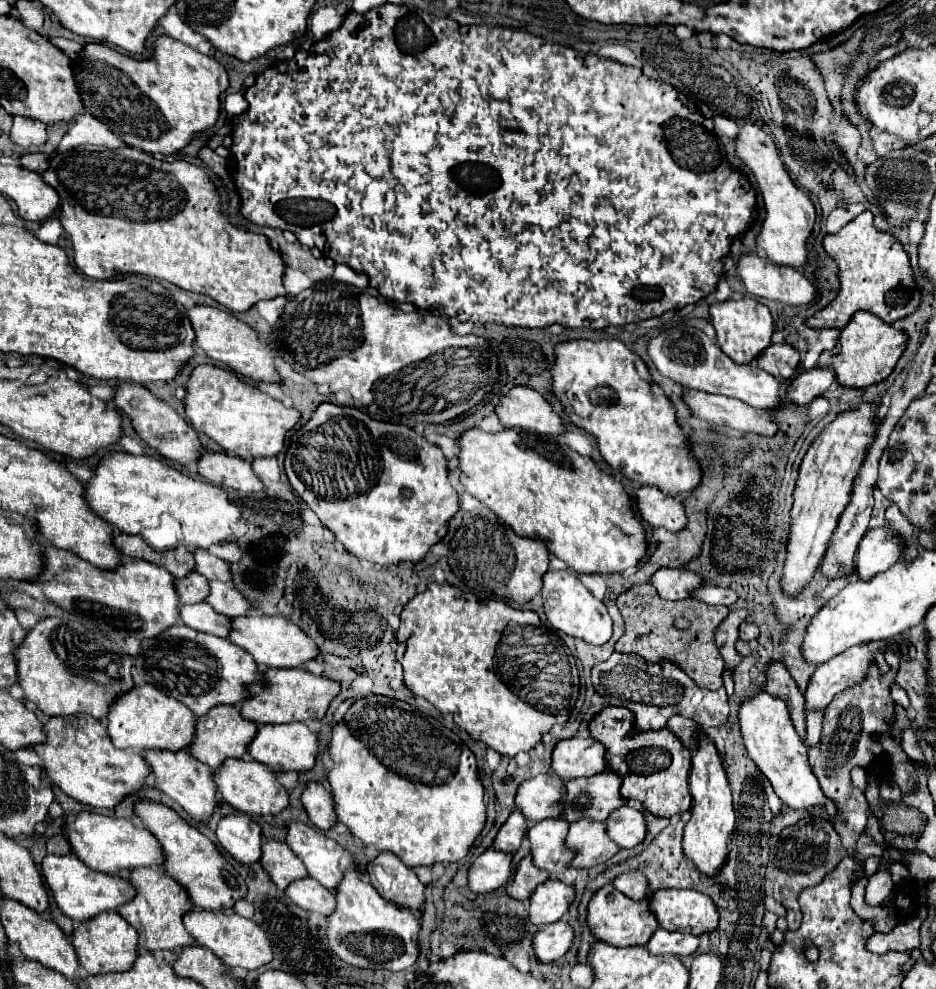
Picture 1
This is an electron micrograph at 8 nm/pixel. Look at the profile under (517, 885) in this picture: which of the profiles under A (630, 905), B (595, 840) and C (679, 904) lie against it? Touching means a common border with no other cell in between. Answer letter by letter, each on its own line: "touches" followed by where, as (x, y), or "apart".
A: apart
B: apart
C: apart

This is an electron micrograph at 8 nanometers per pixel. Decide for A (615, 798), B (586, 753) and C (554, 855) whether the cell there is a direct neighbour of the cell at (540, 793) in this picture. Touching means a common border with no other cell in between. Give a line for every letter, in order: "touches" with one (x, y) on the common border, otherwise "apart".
A: touches (563, 799)
B: touches (557, 775)
C: touches (546, 818)

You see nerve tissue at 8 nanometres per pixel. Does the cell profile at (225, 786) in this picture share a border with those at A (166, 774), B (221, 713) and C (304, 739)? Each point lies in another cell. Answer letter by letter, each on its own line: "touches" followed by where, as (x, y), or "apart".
A: touches (216, 787)
B: touches (229, 758)
C: touches (263, 764)

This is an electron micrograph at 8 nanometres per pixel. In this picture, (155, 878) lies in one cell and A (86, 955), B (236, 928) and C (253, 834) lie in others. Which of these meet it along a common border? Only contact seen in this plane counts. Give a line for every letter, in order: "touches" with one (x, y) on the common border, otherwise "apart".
A: touches (131, 926)
B: touches (185, 927)
C: apart

